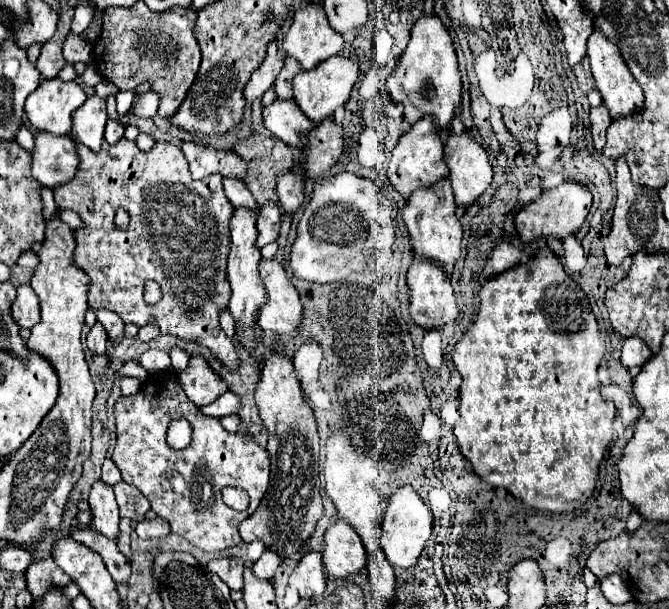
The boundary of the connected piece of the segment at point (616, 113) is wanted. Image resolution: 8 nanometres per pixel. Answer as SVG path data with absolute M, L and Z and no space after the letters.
M598 29L588 39L588 59L590 69L596 79L596 91L602 95L602 103L608 107L612 119L624 117L624 115L636 115L640 107L644 107L644 93L642 87L632 79L632 73L624 65L624 59L620 59L618 47L614 47Z

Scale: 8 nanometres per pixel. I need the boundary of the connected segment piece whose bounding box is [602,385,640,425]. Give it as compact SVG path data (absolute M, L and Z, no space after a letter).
M606 385L606 387L602 387L602 395L606 395L608 399L614 401L614 405L616 405L624 425L632 425L640 417L640 409L632 403L630 395L624 389L620 389L618 385Z

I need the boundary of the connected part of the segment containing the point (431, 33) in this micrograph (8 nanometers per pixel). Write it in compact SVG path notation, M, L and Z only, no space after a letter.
M422 15L410 31L410 41L394 71L386 79L386 89L394 103L404 105L404 119L412 125L422 117L432 117L438 129L446 129L460 107L462 79L456 63L452 37L436 15Z

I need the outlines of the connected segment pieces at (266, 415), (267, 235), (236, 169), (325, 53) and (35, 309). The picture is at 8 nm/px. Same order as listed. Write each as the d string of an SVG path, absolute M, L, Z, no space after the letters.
M274 353L264 361L256 387L256 405L268 431L266 449L270 453L270 485L256 513L240 525L240 537L246 543L258 539L266 545L266 549L272 549L278 557L288 559L302 551L316 529L316 523L324 515L318 479L318 431L314 413L302 395L300 381L296 379L292 359Z
M266 203L264 207L260 207L256 227L258 227L258 241L256 241L258 247L264 247L266 243L276 241L278 229L280 229L280 207L278 207L278 203Z
M182 143L182 151L188 159L192 179L204 179L218 173L222 177L234 177L244 181L246 163L236 153L226 153L222 149L202 147L194 143Z
M302 3L300 9L294 13L294 19L292 19L292 25L282 41L282 49L286 55L294 57L302 69L314 69L318 63L326 61L328 57L334 57L334 55L340 55L342 49L344 49L344 39L340 33L336 33L330 25L328 25L328 19L326 19L326 13L322 9L322 5L316 5L316 3Z
M30 285L18 287L18 295L12 305L12 317L20 327L34 327L40 321L40 303Z

